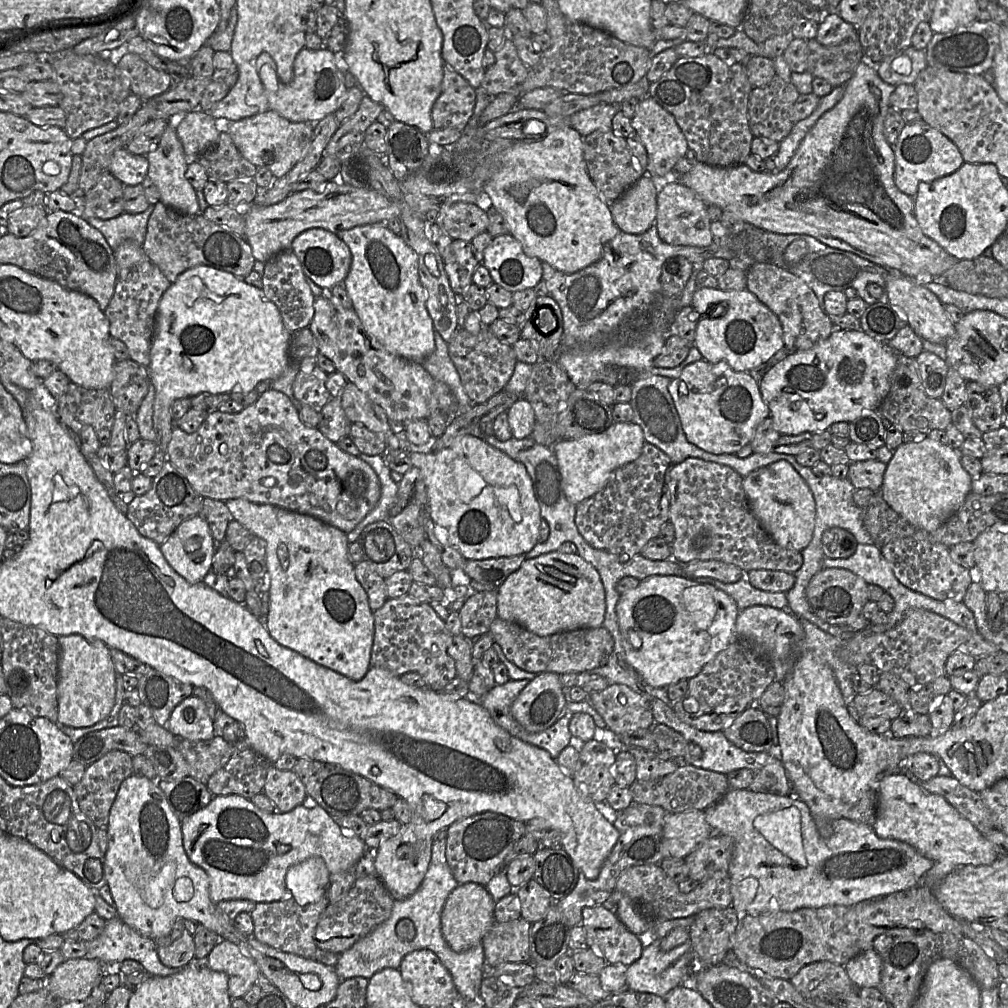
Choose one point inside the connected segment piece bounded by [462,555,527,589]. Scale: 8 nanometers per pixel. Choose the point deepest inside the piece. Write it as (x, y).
(494, 571)

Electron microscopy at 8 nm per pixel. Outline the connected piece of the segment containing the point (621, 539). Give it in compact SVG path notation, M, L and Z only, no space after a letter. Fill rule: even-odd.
M645 442L640 456L613 473L605 485L593 496L577 505L575 524L581 536L592 547L616 555L632 557L640 554L646 543L658 537L661 526L669 521L669 502L666 473L673 463L657 446Z

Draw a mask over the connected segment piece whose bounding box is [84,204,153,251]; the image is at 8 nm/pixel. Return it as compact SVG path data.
M150 206L142 213L122 213L120 216L103 220L99 218L84 218L91 226L98 229L110 247L115 249L125 240L134 240L142 244L147 231L149 217L153 211Z

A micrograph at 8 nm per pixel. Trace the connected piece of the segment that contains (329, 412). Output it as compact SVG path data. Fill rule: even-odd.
M339 397L331 398L320 411L317 429L329 440L337 443L348 437L352 422L347 418Z

